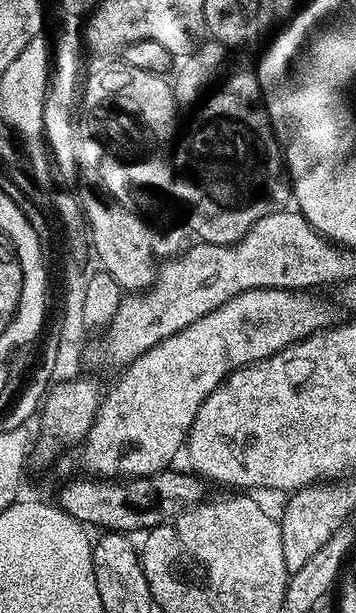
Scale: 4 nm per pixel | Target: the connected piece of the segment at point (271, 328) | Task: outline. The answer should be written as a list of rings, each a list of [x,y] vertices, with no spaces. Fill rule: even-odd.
[[[279,288],[267,289],[251,289],[239,293],[235,297],[231,297],[231,301],[227,301],[223,305],[219,305],[219,309],[215,309],[211,313],[207,313],[199,321],[195,321],[191,325],[187,325],[187,329],[183,329],[179,333],[175,333],[171,337],[167,337],[163,341],[159,341],[159,345],[155,345],[151,349],[147,349],[147,353],[143,353],[137,359],[133,360],[128,367],[120,372],[121,380],[114,385],[110,391],[104,394],[101,402],[101,407],[97,411],[95,421],[91,425],[89,434],[83,440],[83,448],[85,452],[82,453],[81,459],[85,462],[85,467],[90,476],[100,477],[102,479],[134,479],[140,475],[154,475],[157,471],[164,471],[170,466],[169,463],[177,454],[182,454],[183,448],[187,443],[187,436],[189,430],[193,427],[195,417],[199,413],[199,409],[203,405],[203,401],[220,383],[225,382],[226,375],[233,371],[238,371],[240,367],[246,367],[252,363],[258,363],[260,359],[271,357],[275,353],[279,353],[285,347],[289,347],[293,343],[298,343],[300,339],[305,339],[309,335],[315,334],[317,331],[326,331],[329,327],[336,327],[339,323],[337,319],[337,311],[339,307],[336,302],[330,301],[328,303],[325,299],[320,299],[317,293],[306,293],[304,290],[281,290]]]

